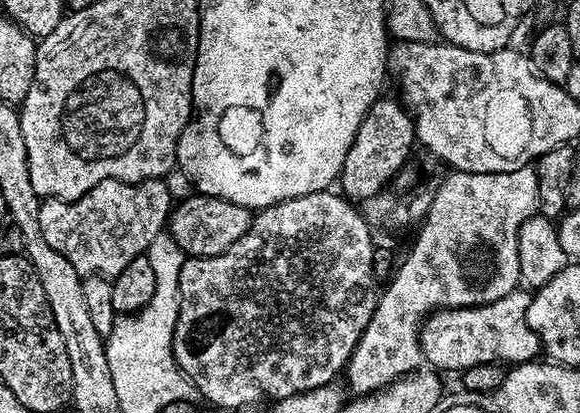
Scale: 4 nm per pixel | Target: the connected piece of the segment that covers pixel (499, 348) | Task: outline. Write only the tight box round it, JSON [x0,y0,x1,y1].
[421,289,543,373]

